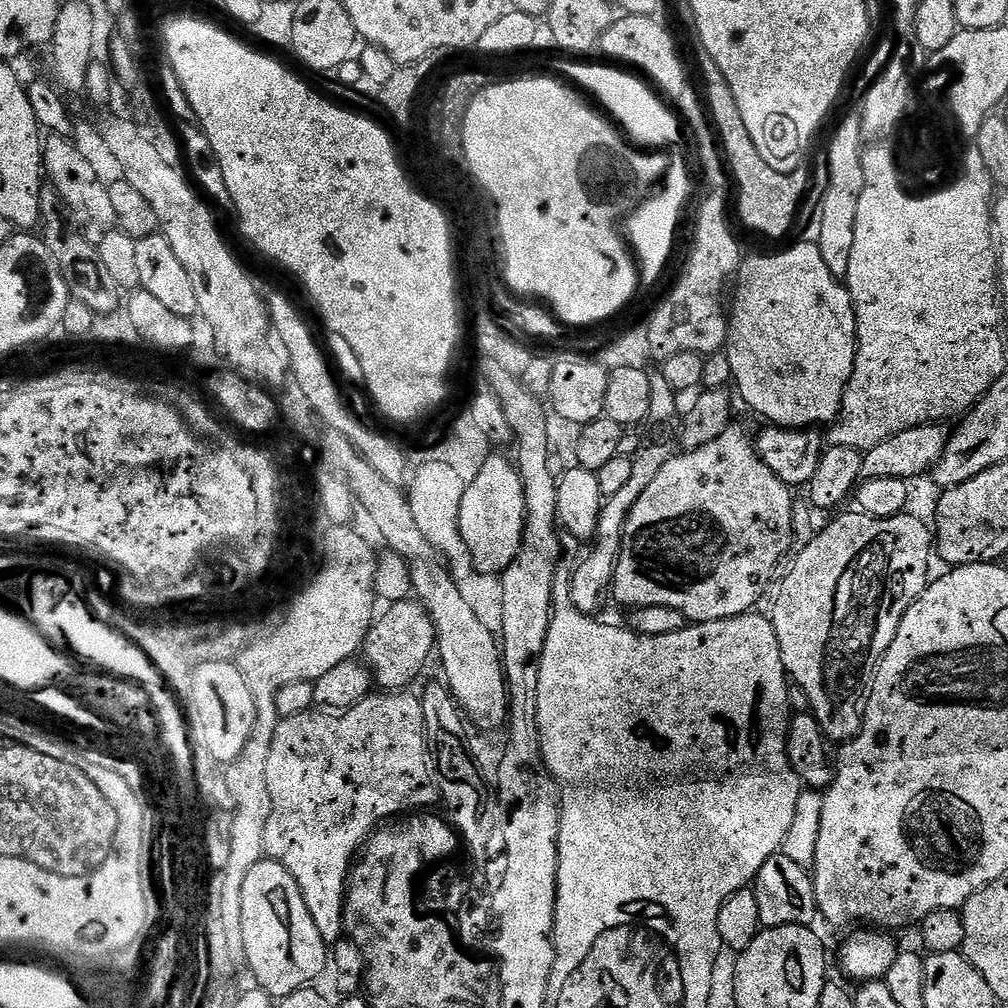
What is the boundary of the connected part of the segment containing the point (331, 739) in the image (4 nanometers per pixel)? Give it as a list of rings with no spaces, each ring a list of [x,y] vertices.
[[[388,690],[380,694],[384,696],[369,694],[339,714],[309,710],[294,718],[281,719],[274,730],[270,758],[266,758],[266,783],[270,789],[272,809],[270,823],[266,825],[264,854],[267,859],[278,861],[292,875],[294,882],[298,882],[306,910],[310,910],[310,918],[314,918],[318,934],[322,934],[324,943],[329,946],[335,945],[345,935],[346,885],[354,857],[362,845],[385,822],[409,810],[423,809],[420,808],[423,804],[437,803],[438,800],[430,767],[421,697],[412,694],[408,690]]]

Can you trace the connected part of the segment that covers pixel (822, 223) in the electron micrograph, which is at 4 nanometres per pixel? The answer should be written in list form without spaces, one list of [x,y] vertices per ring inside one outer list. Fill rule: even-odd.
[[[852,114],[841,124],[828,154],[828,182],[818,222],[816,243],[822,260],[826,262],[832,276],[845,279],[849,272],[851,247],[854,246],[854,227],[858,212],[859,199],[865,190],[865,171],[862,170],[864,135],[863,120]]]

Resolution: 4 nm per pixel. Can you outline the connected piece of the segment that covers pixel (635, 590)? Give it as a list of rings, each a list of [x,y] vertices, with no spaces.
[[[739,422],[729,424],[726,431],[718,434],[718,438],[714,438],[714,442],[706,442],[706,446],[681,451],[674,458],[670,458],[670,462],[666,462],[666,466],[662,466],[662,470],[658,470],[658,478],[654,478],[654,482],[650,482],[646,494],[642,494],[642,498],[638,498],[638,502],[634,502],[634,510],[630,510],[630,518],[626,518],[616,577],[611,587],[614,596],[616,592],[617,602],[625,604],[628,610],[646,606],[670,606],[681,612],[685,621],[698,624],[751,613],[755,609],[752,607],[763,598],[764,591],[767,590],[768,583],[771,582],[772,575],[775,574],[776,567],[780,564],[780,559],[787,554],[788,548],[793,547],[792,513],[794,503],[792,504],[792,492],[793,489],[784,484],[782,478],[778,478],[778,474],[774,474],[774,470],[770,470],[770,466],[766,466],[766,462],[762,462],[753,433],[748,433]]]

